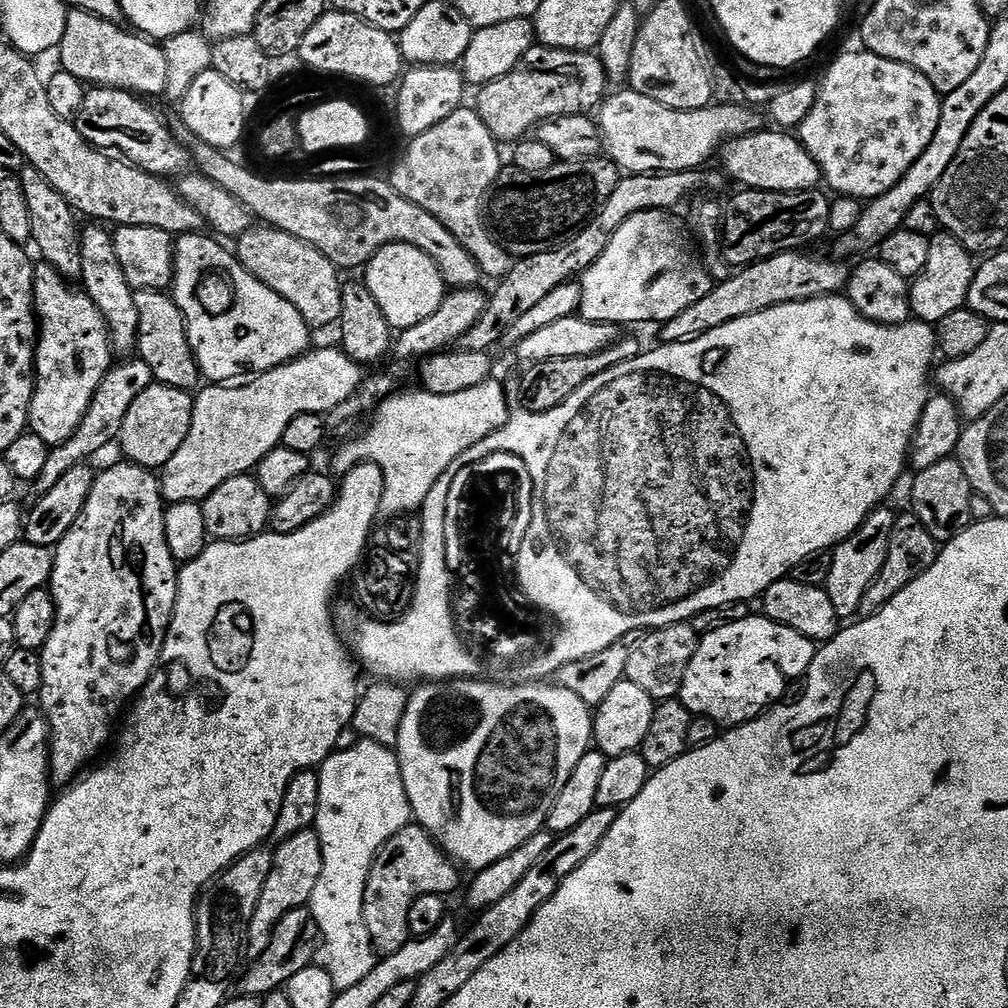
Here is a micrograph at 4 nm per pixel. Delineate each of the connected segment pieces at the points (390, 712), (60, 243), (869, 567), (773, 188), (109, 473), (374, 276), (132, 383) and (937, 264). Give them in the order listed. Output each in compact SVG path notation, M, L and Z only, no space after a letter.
M376 682L373 688L363 689L362 695L357 699L356 709L352 715L351 731L365 736L368 740L360 740L353 748L341 747L327 756L323 764L319 765L318 775L318 814L314 830L322 846L322 874L318 878L318 886L314 886L314 894L310 901L310 911L316 920L320 931L318 945L318 964L326 970L332 979L337 992L350 990L357 982L362 982L370 970L374 970L378 953L372 946L372 939L366 930L364 921L364 895L366 882L372 869L372 861L376 859L380 848L398 830L413 823L414 817L410 798L406 794L406 786L402 782L400 760L395 751L389 746L395 745L398 730L402 726L402 718L408 705L409 693L403 692L403 687L392 682Z
M30 166L20 169L20 181L22 190L26 193L26 206L30 209L30 228L32 230L31 243L40 247L43 263L50 264L62 274L65 280L69 282L79 281L82 274L82 254L80 253L80 242L82 239L81 225L76 225L78 213L38 170Z
M888 506L875 508L862 522L862 526L858 526L858 530L850 534L850 538L831 549L832 561L826 587L830 603L834 605L834 614L838 614L841 622L851 621L859 613L862 597L866 590L870 590L870 582L878 578L882 562L886 562L886 550L890 550L890 534L894 531L896 518L897 513L891 512Z
M761 130L749 136L730 140L722 149L723 171L748 190L757 192L810 192L822 184L820 167L806 146L795 135L784 130Z
M131 462L119 463L114 465L113 468L106 469L101 476L99 473L93 479L90 498L86 498L86 506L82 506L82 514L78 514L78 522L74 522L74 526L70 526L70 530L54 548L56 557L54 558L50 591L54 598L56 617L54 618L54 630L50 630L50 638L46 638L46 646L39 651L40 661L42 662L42 686L38 693L39 707L42 709L45 718L48 719L50 780L53 785L67 786L73 783L93 763L91 760L103 750L104 743L107 742L108 735L112 732L112 719L120 711L122 711L121 713L125 711L129 701L139 696L152 673L156 671L156 665L160 662L164 639L170 626L170 618L174 614L174 606L176 605L178 562L170 554L170 546L166 542L166 530L164 529L166 501L160 493L160 482L157 473Z
M387 244L368 261L364 274L363 283L367 284L370 294L374 294L374 302L378 302L382 314L386 314L386 322L394 330L418 326L418 322L430 318L430 314L442 306L446 295L446 285L438 266L434 266L422 250L409 244Z
M128 358L125 359L128 360L125 362L125 364L117 363L114 367L111 368L111 370L106 374L106 378L102 378L102 382L98 386L98 390L94 394L94 398L90 402L90 406L86 410L86 414L82 418L82 422L78 426L78 430L76 431L73 436L70 438L66 438L66 442L62 442L61 444L55 445L49 451L48 457L46 458L46 466L42 466L42 474L38 474L38 478L34 482L34 488L37 488L37 493L43 494L48 492L53 486L55 486L56 483L59 482L61 478L63 478L66 474L66 470L74 470L74 466L78 466L79 464L88 464L89 461L91 461L91 456L96 456L99 454L100 451L103 450L104 447L107 446L108 443L115 441L117 437L119 437L120 431L122 430L122 422L126 422L126 410L130 410L130 405L134 403L134 398L138 398L138 394L142 394L142 390L146 390L149 388L149 386L154 382L152 379L152 371L150 370L150 366L146 366L146 362L144 360L141 360L139 358Z
M941 230L931 237L930 258L926 267L910 284L912 315L917 321L935 326L942 322L942 318L954 314L954 310L967 305L970 286L974 282L978 267L977 261L972 260L975 260L973 253L949 232Z

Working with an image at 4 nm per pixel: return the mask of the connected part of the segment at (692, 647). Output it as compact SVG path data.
M688 622L645 631L639 642L632 645L630 659L626 661L626 678L634 682L634 686L646 690L652 700L675 700L680 694L682 678L686 678L690 658L694 658L699 645L700 636Z

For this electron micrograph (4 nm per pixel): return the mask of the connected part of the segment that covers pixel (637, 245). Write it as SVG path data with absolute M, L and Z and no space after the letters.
M667 211L643 212L634 214L610 238L606 250L579 277L580 311L579 315L590 322L610 322L617 326L624 324L656 324L662 326L670 318L678 318L686 306L694 306L701 298L706 298L714 287L714 279L706 265L700 261L698 253L692 249L693 237L684 233L684 228Z

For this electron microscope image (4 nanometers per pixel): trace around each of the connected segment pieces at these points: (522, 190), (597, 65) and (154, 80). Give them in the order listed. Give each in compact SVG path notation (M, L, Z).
M610 158L561 160L542 174L526 174L505 167L489 188L482 205L484 219L496 241L513 258L542 254L574 238L596 216L614 186L622 178L622 169Z
M533 46L520 59L514 71L477 91L480 93L476 96L474 107L495 140L519 142L543 120L554 120L558 116L583 116L599 109L609 88L608 75L595 51L571 52Z
M81 8L71 9L68 13L68 17L66 18L66 30L62 34L62 42L60 43L60 47L58 49L58 55L60 55L60 64L59 67L63 69L63 71L69 72L70 74L74 74L74 78L78 78L79 80L83 80L85 85L88 86L99 86L102 88L122 88L126 92L133 93L141 98L152 98L148 96L159 96L163 97L166 92L166 76L167 76L167 66L166 66L166 54L164 53L163 47L157 41L143 35L137 34L135 31L127 30L128 32L123 32L123 27L120 24L115 24L114 22L110 22L106 18L98 18L94 14L90 14L89 12L83 12Z

